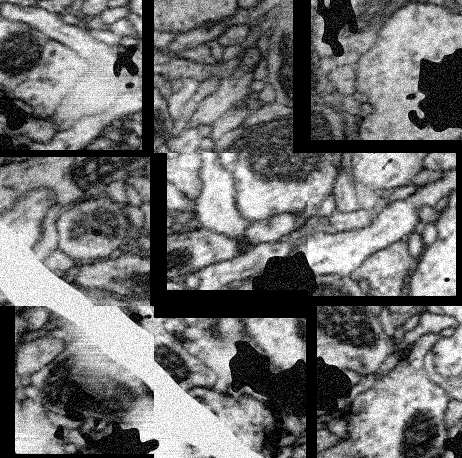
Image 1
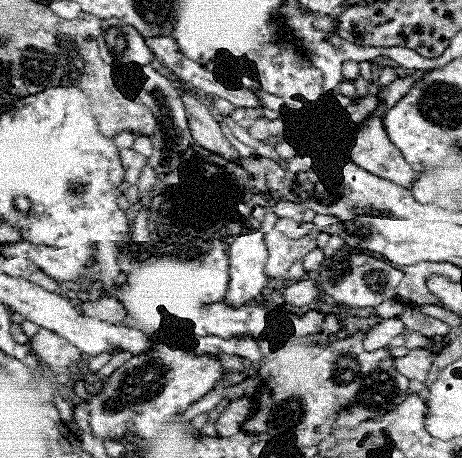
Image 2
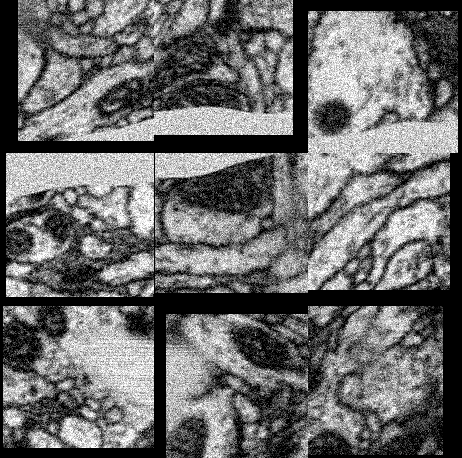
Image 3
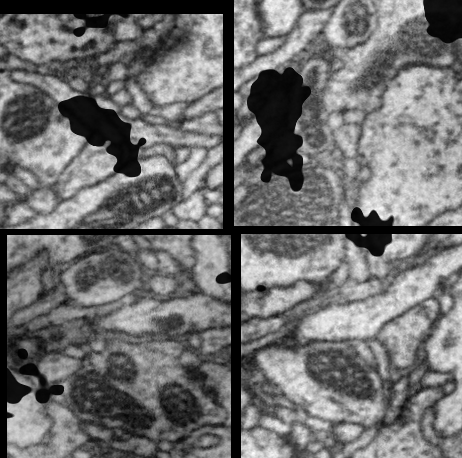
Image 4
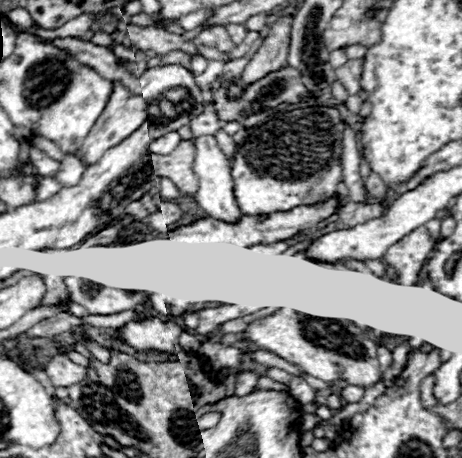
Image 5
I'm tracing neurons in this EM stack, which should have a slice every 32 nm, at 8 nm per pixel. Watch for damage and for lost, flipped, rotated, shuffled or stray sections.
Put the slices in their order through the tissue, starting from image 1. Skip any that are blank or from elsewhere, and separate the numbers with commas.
1, 4, 5, 2, 3

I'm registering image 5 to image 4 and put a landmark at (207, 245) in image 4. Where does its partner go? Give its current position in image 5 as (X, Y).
(210, 168)

